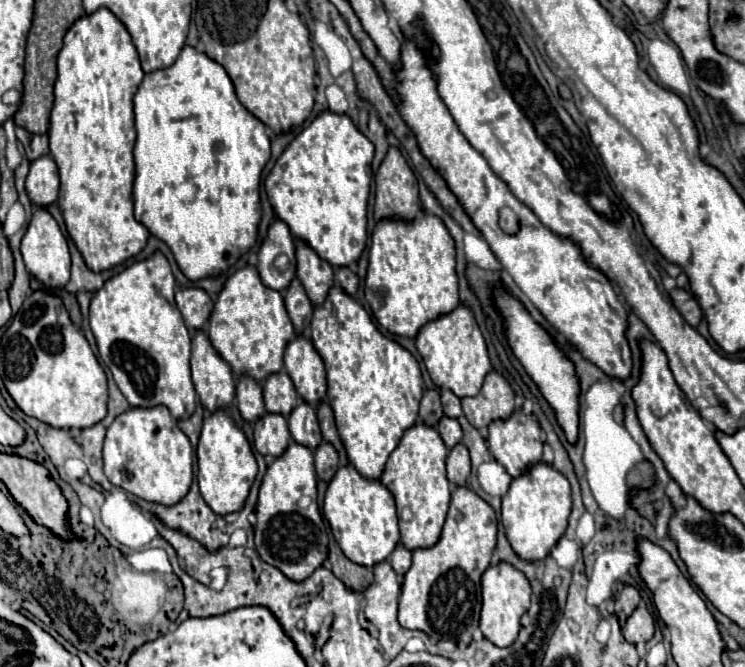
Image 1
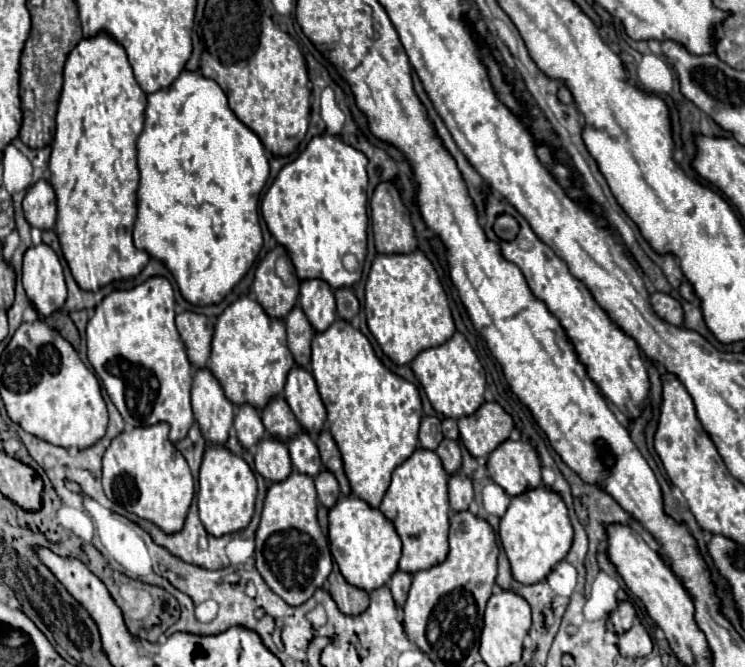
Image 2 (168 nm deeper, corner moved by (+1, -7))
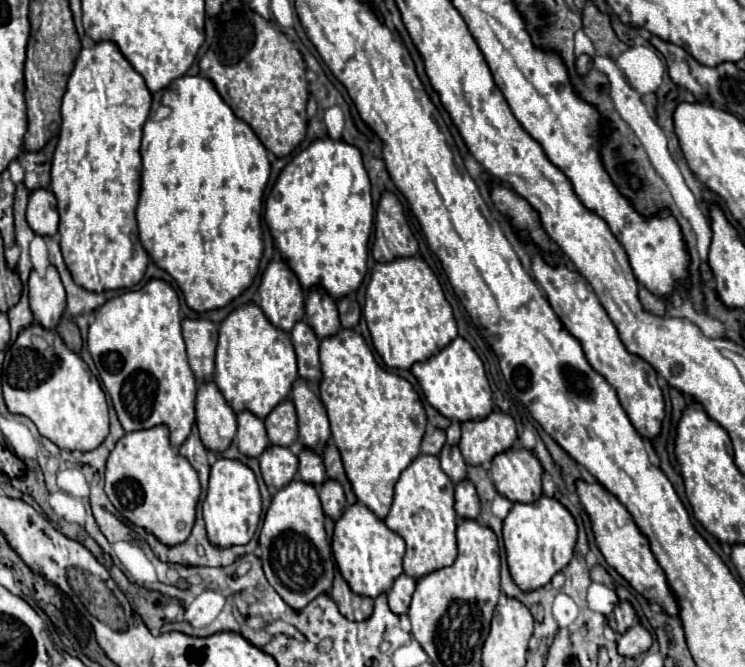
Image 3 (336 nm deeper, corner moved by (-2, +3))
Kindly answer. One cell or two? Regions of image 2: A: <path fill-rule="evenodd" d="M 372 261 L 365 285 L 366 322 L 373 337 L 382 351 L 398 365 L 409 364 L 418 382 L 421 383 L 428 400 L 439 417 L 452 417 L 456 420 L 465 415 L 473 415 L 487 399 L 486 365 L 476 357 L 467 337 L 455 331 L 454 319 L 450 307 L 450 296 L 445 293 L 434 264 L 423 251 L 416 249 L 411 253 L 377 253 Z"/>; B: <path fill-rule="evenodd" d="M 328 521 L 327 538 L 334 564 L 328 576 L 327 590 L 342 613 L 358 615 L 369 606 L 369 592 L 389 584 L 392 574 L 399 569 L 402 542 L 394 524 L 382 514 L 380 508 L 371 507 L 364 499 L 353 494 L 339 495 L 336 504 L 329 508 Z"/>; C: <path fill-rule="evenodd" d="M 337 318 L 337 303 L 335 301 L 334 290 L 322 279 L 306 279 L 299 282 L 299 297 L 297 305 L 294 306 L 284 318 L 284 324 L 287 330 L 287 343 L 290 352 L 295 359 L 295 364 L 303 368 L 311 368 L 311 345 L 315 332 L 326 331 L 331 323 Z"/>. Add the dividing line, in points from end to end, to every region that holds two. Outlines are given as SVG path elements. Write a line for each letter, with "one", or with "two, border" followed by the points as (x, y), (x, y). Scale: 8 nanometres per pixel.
A: two, border (455, 332), (440, 344), (424, 348), (409, 364)
B: two, border (334, 563), (351, 584), (364, 588), (368, 592)
C: two, border (298, 303), (306, 317), (315, 331)

